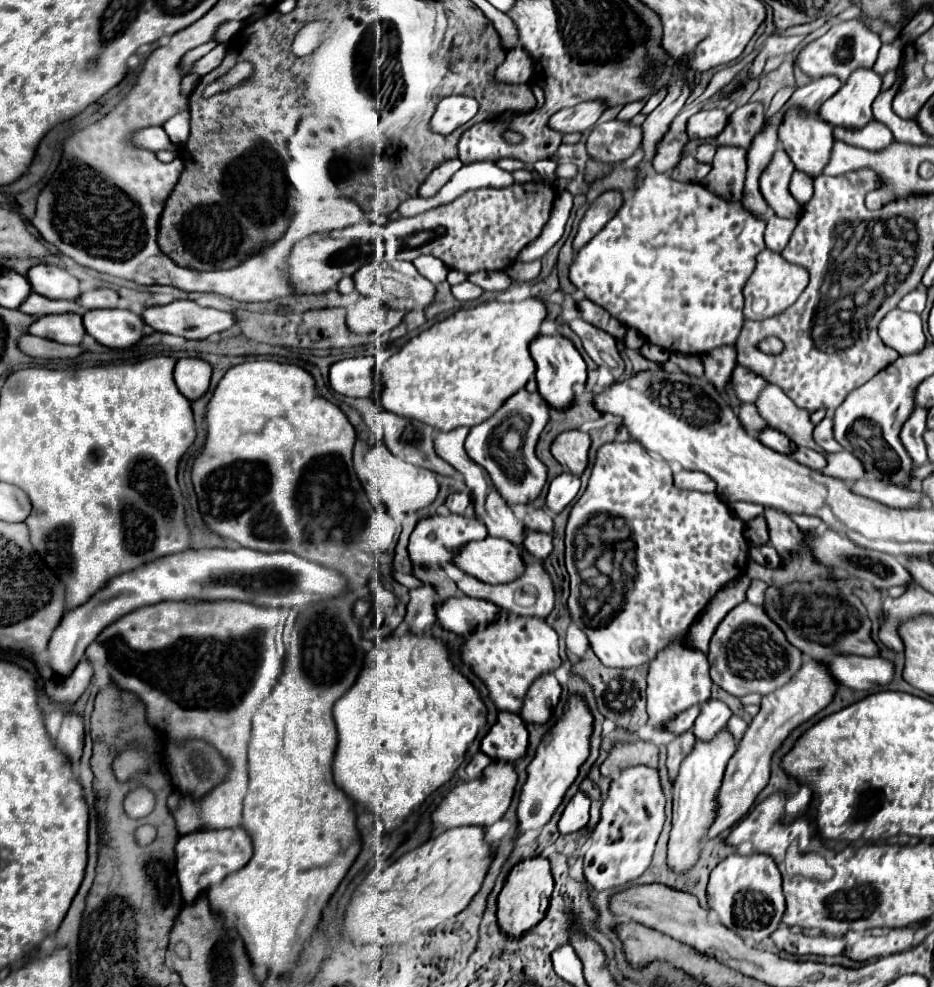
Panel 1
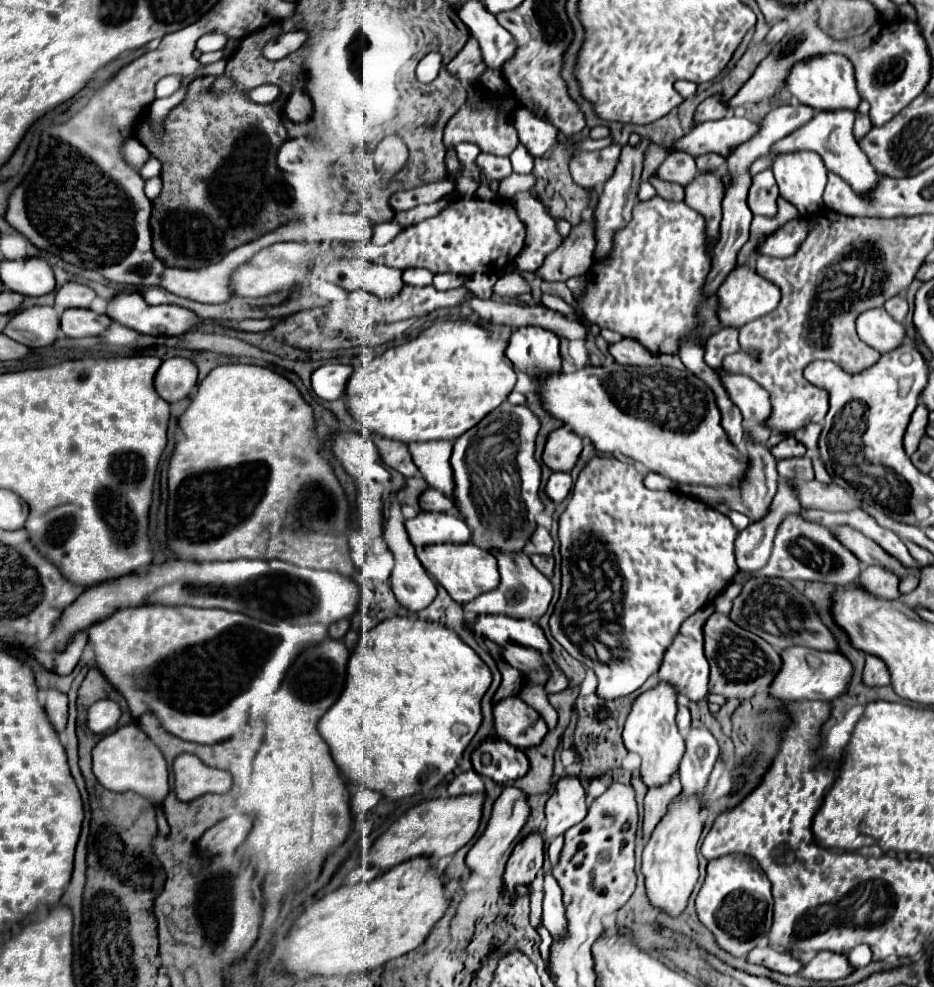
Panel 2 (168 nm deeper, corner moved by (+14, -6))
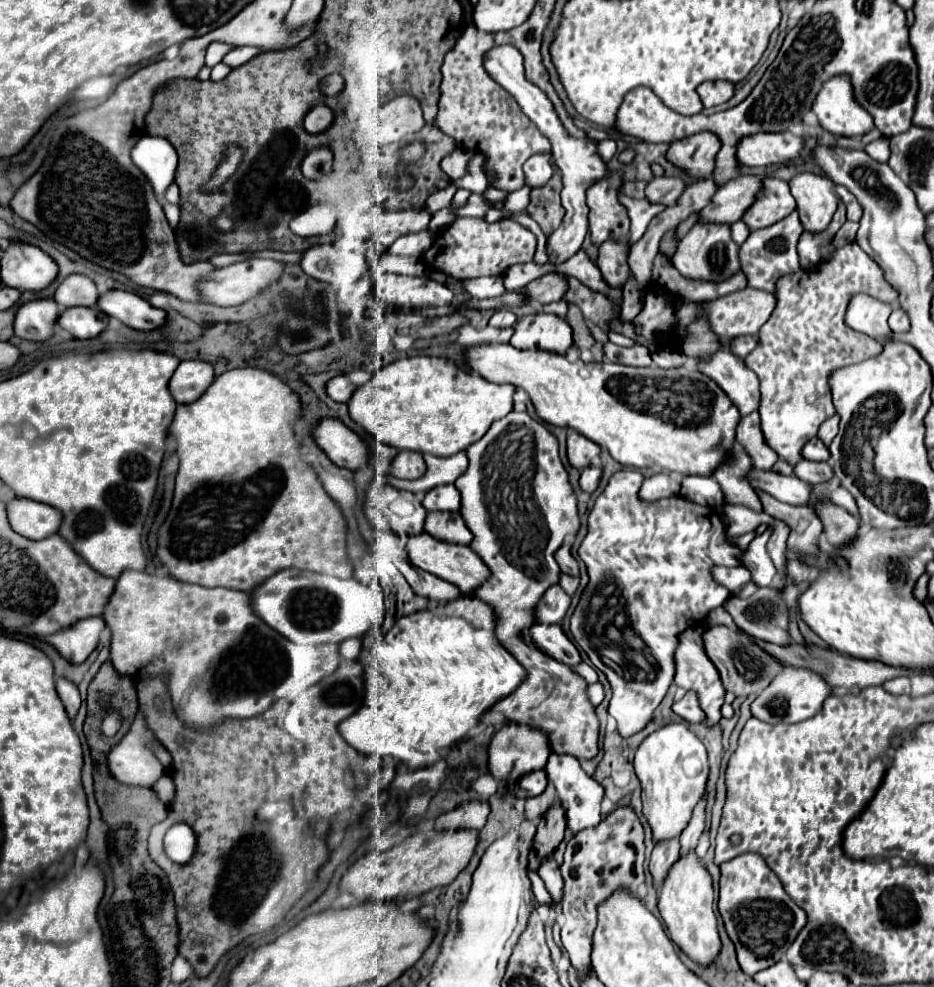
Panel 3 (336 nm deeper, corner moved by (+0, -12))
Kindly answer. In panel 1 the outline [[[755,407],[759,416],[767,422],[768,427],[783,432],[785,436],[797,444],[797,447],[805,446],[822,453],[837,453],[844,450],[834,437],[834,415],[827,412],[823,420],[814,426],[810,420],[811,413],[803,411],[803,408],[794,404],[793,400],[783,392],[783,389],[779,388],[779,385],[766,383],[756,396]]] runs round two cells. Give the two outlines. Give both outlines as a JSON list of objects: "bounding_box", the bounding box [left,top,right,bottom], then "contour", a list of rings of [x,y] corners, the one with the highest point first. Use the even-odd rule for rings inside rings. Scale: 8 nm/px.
[{"bounding_box":[755,383,825,453],"contour":[[[766,383],[756,396],[755,407],[768,427],[783,432],[797,447],[805,446],[825,453],[813,438],[815,426],[810,420],[811,413],[794,404],[779,385]]]},{"bounding_box":[813,412,844,453],"contour":[[[827,412],[823,420],[813,429],[813,438],[820,448],[824,449],[825,453],[837,453],[844,450],[844,448],[837,443],[837,440],[835,440],[833,417],[834,415],[832,413]]]}]

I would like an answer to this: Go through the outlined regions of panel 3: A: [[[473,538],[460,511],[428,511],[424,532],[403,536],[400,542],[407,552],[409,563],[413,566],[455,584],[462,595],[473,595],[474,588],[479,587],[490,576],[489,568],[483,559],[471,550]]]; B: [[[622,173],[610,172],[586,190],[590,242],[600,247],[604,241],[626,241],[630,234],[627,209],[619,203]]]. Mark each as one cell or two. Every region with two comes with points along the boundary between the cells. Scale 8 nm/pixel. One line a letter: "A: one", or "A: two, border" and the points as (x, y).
A: two, border (424, 531), (437, 539), (450, 543), (469, 545)
B: one

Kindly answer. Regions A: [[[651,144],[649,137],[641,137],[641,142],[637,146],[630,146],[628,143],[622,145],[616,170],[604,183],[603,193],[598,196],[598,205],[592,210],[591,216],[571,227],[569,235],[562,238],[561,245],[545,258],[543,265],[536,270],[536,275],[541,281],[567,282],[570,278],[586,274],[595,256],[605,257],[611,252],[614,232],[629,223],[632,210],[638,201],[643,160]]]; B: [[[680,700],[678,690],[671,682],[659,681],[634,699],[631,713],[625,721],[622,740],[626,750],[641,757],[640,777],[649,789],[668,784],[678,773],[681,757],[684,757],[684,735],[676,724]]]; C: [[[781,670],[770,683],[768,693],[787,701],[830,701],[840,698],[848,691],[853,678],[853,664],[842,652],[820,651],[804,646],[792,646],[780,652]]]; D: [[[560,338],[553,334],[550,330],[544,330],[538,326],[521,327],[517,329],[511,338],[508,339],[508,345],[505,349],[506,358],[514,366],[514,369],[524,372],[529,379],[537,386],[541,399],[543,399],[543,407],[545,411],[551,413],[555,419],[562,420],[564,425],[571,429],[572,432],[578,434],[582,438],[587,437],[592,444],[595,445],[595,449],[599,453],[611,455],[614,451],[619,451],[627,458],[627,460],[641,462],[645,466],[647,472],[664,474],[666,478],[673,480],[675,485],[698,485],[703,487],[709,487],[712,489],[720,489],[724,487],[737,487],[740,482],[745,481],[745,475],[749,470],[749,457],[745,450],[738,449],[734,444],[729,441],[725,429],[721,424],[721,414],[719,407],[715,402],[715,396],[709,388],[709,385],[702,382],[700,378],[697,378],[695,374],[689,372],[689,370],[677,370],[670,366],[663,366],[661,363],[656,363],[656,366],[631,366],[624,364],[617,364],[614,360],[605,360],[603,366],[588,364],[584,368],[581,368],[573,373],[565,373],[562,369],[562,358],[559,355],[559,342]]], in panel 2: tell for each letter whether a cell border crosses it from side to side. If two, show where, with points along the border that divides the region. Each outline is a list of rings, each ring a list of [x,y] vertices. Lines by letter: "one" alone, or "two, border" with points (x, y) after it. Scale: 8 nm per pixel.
A: two, border (592, 215), (595, 225), (594, 235), (596, 241), (593, 250), (595, 255)
B: one
C: one
D: two, border (562, 371), (542, 377), (535, 384)

